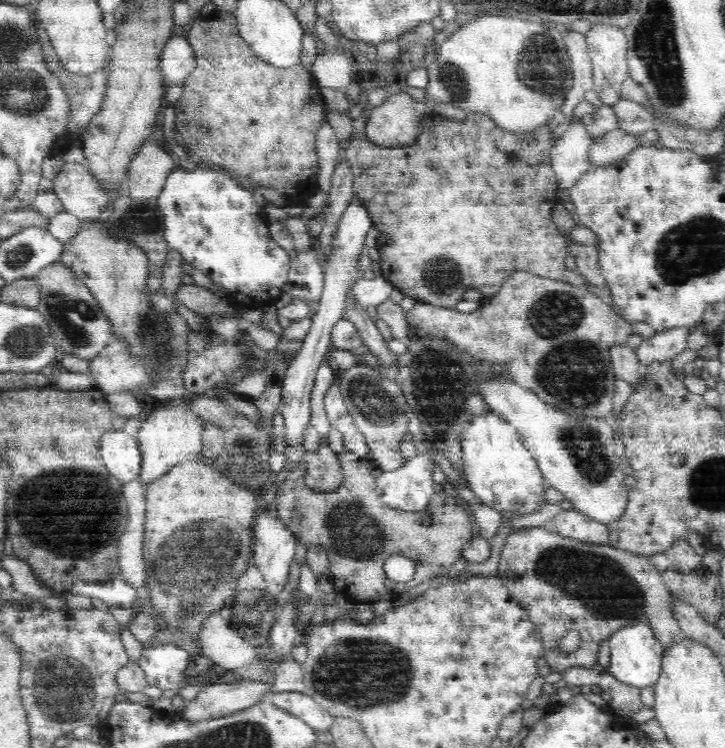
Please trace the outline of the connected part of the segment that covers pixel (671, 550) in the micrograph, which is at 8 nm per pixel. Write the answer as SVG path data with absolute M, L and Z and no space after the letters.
M682 536L674 538L666 550L648 554L648 560L661 572L668 568L676 568L682 572L701 569L701 556Z

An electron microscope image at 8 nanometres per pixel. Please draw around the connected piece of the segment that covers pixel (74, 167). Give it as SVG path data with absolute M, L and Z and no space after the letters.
M64 162L52 182L52 190L58 195L66 211L81 220L98 216L106 196L102 194L86 166Z

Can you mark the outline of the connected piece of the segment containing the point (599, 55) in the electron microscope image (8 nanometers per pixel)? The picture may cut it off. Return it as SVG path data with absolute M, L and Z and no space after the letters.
M602 21L592 23L590 30L585 34L589 55L593 66L593 77L595 90L598 93L602 104L616 104L620 98L620 86L629 76L629 40L621 27L617 25L603 24Z

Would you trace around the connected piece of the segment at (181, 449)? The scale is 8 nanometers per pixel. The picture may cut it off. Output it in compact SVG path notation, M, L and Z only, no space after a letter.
M163 404L148 417L143 418L138 434L140 450L143 456L141 464L141 481L154 480L154 476L166 474L174 464L183 460L196 459L202 450L202 432L206 430L207 421L192 404Z

